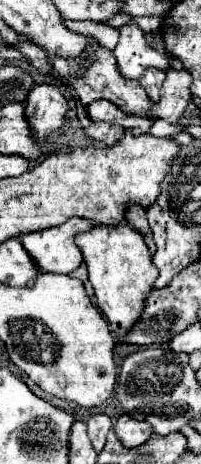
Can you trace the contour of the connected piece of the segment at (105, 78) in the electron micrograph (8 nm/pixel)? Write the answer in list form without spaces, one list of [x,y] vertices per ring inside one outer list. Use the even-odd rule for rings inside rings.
[[[91,45],[89,53],[83,53],[83,57],[77,59],[63,59],[63,57],[51,57],[51,65],[55,67],[55,71],[67,79],[67,85],[71,85],[79,97],[81,103],[89,105],[93,101],[99,99],[107,99],[111,103],[115,103],[119,109],[123,109],[125,113],[133,113],[139,117],[147,117],[153,109],[153,101],[147,97],[147,93],[143,91],[143,87],[137,81],[123,81],[123,77],[119,77],[117,69],[115,69],[115,57],[113,51],[105,49],[103,45]]]

